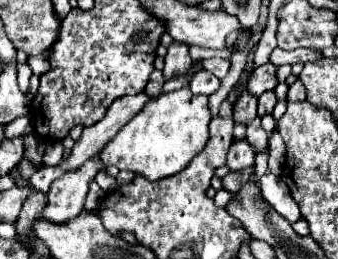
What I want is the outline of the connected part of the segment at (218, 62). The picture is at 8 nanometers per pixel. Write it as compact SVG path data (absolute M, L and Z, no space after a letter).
M203 59L201 65L203 65L203 69L211 71L217 77L225 77L229 67L231 67L231 63L227 59Z

